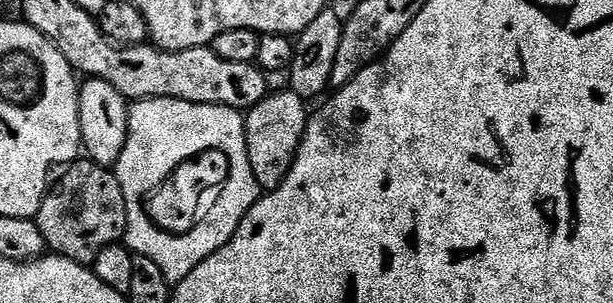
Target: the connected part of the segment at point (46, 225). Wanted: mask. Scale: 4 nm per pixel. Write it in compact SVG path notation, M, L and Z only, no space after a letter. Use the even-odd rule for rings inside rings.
M87 157L77 158L63 168L60 180L53 182L36 214L42 229L44 246L49 252L75 263L90 265L110 245L121 242L128 229L126 197L118 185L115 170L93 163Z

